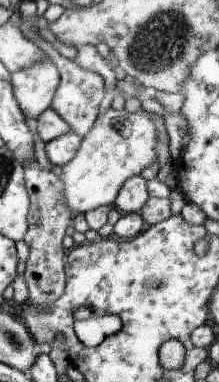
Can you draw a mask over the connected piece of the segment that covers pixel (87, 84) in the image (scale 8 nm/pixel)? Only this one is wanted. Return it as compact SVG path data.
M20 19L16 23L18 23L18 27L24 34L24 37L34 42L34 44L44 51L44 54L51 59L58 69L59 85L54 93L50 106L51 109L54 110L54 112L57 112L60 115L60 118L63 118L70 125L72 132L76 133L81 138L85 137L95 125L95 120L99 115L99 104L105 95L104 78L98 73L80 68L72 59L60 55L53 47L52 43L44 40L38 34L37 30L32 29L27 24L27 21Z

